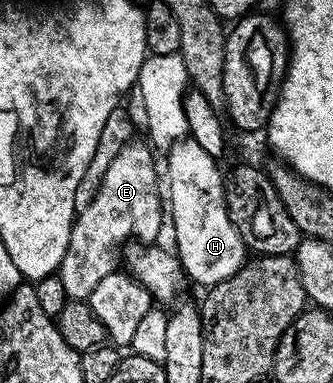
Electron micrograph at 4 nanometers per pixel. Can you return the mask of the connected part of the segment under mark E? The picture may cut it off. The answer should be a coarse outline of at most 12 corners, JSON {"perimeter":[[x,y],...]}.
{"perimeter":[[123,146],[76,214],[59,270],[88,301],[117,248],[158,240],[159,165]]}

